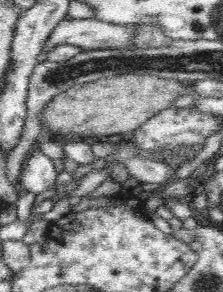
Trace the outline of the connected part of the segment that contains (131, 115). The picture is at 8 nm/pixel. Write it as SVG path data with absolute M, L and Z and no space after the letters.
M151 74L109 76L53 96L41 112L41 126L52 139L60 141L65 138L90 140L94 136L123 134L136 131L161 110L173 107L173 102L187 93L188 88L173 78L159 78Z

